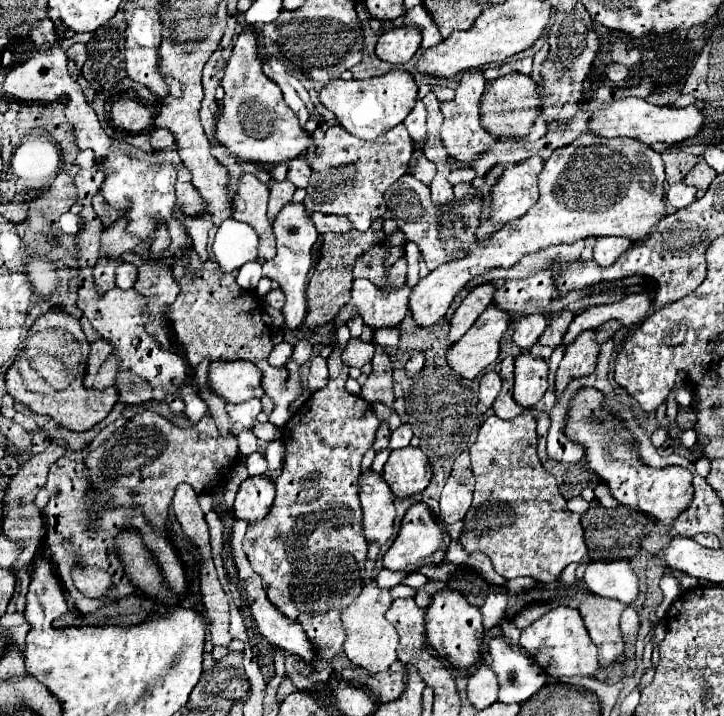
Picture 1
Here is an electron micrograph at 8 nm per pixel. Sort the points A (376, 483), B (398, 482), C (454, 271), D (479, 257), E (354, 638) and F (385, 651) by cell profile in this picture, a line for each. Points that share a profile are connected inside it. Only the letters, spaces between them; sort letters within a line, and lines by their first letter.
A
B
C D
E F

